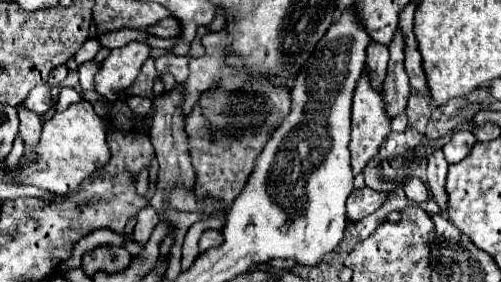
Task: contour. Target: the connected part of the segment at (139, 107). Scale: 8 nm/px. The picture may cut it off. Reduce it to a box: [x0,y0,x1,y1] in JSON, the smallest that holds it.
[128,99,152,115]

